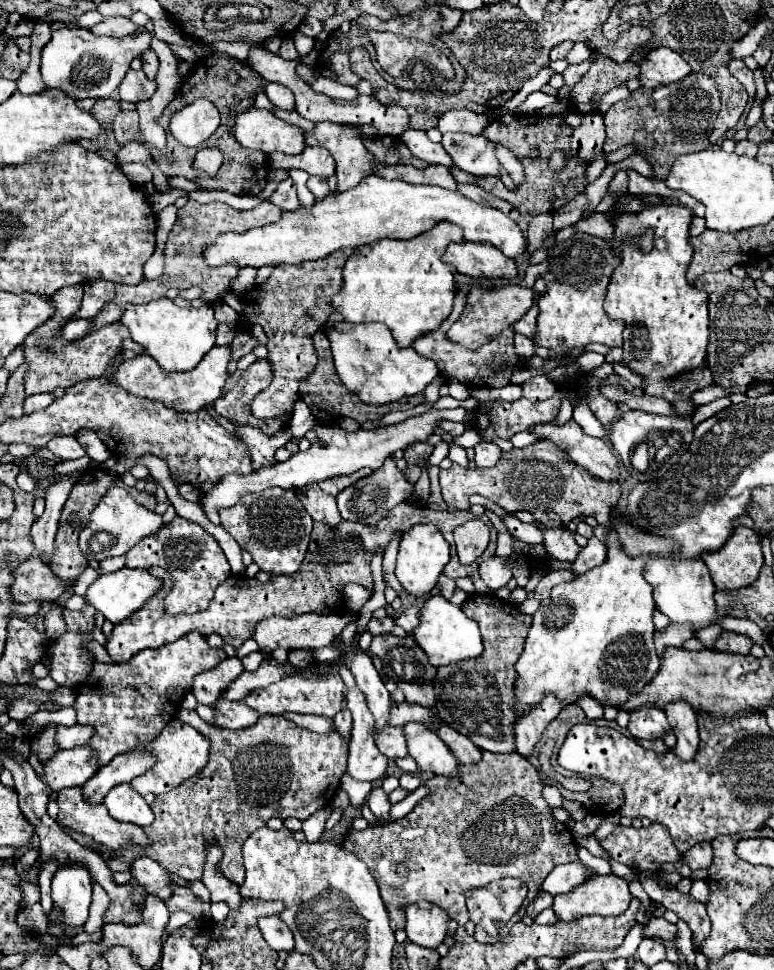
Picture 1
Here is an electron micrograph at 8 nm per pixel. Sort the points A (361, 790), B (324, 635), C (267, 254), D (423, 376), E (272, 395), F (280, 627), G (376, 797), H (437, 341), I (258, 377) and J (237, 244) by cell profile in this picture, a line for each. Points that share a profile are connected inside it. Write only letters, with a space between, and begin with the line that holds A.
A
B F
C J
D
E
G
H
I

